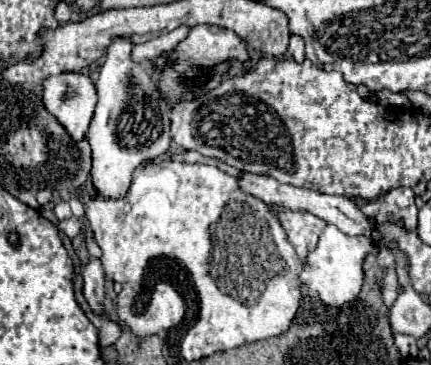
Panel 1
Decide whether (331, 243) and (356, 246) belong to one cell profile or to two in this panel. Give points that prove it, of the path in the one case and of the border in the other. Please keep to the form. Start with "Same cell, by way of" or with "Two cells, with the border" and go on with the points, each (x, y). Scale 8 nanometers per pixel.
Same cell, by way of (344, 253)

